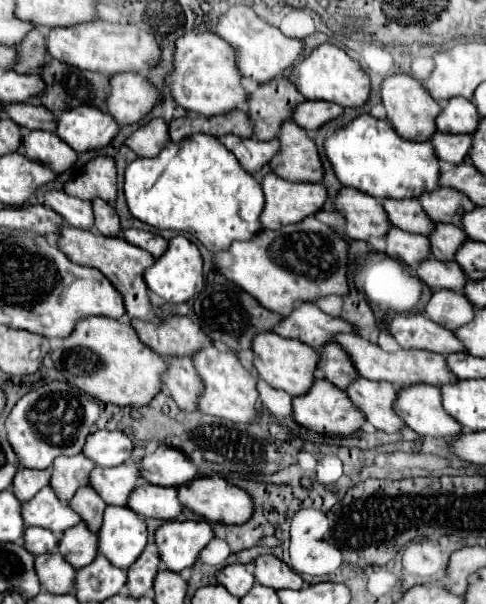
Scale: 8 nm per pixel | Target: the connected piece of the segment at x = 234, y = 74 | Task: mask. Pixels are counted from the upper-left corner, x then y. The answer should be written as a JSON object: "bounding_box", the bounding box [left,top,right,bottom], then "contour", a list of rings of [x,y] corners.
{"bounding_box":[165,31,247,115],"contour":[[[187,31],[175,39],[173,71],[165,77],[167,87],[177,105],[197,115],[223,115],[235,107],[241,107],[247,99],[245,89],[239,83],[241,75],[235,63],[235,49],[215,33]]]}

